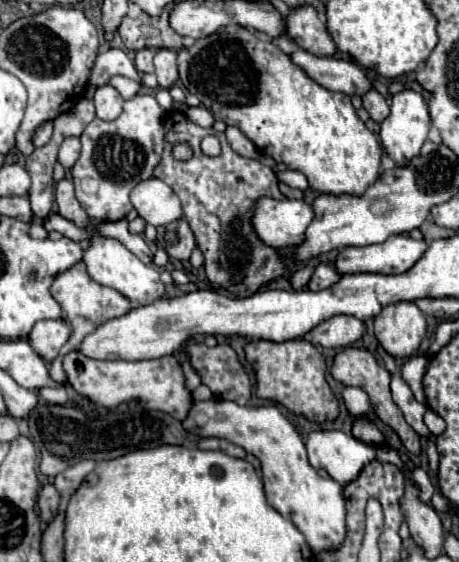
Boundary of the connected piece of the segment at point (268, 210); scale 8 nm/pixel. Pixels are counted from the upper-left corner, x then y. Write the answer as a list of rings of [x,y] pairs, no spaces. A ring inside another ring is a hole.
[[[261,198],[255,206],[253,226],[265,244],[273,248],[295,248],[305,242],[305,230],[313,218],[313,206],[303,200]]]

